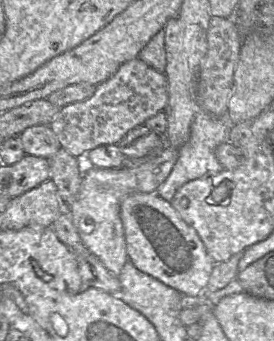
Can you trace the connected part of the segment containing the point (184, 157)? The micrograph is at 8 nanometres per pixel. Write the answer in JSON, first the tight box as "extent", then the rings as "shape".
{"extent":[157,109,231,202],"shape":[[[198,109],[191,124],[190,137],[179,149],[173,169],[166,180],[158,187],[157,195],[170,202],[178,189],[187,182],[220,173],[224,168],[215,156],[215,149],[218,145],[229,142],[231,126],[228,112],[224,117],[213,117],[204,110]]]}

